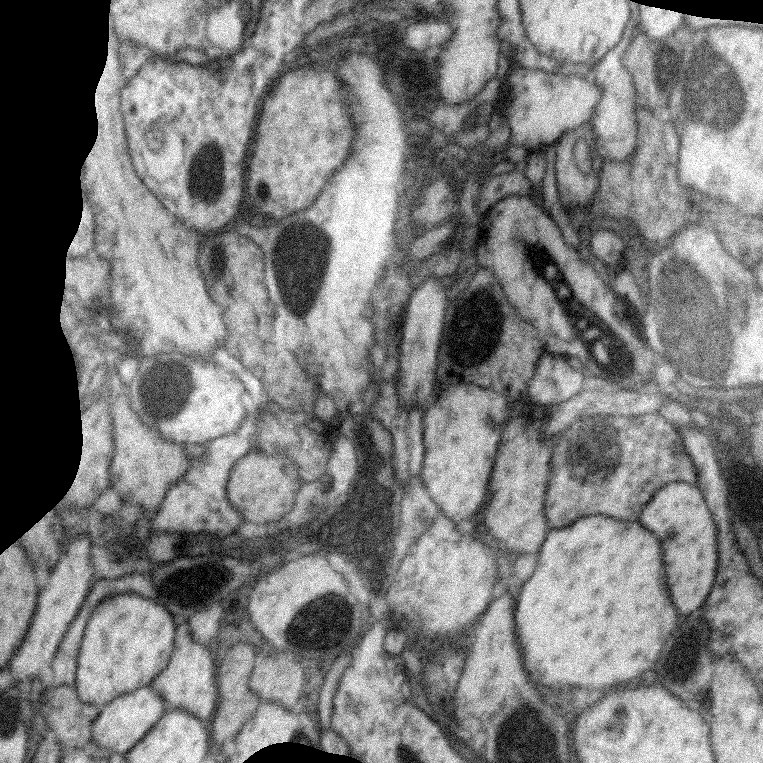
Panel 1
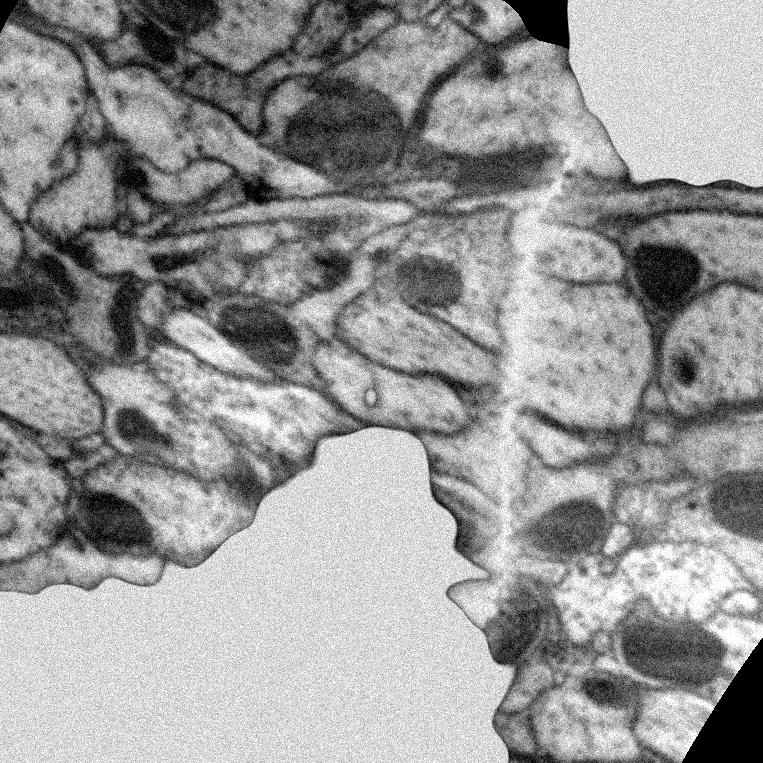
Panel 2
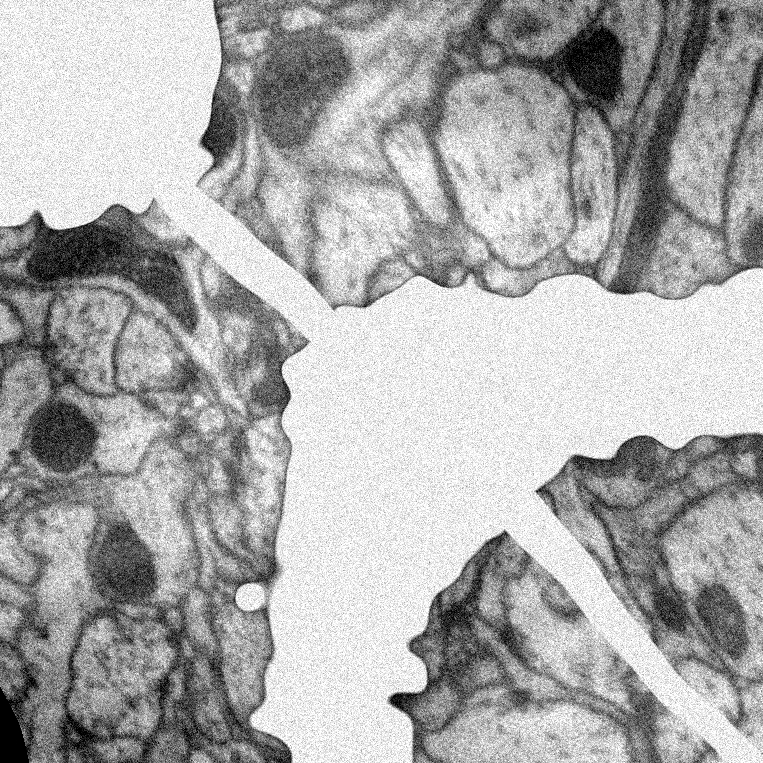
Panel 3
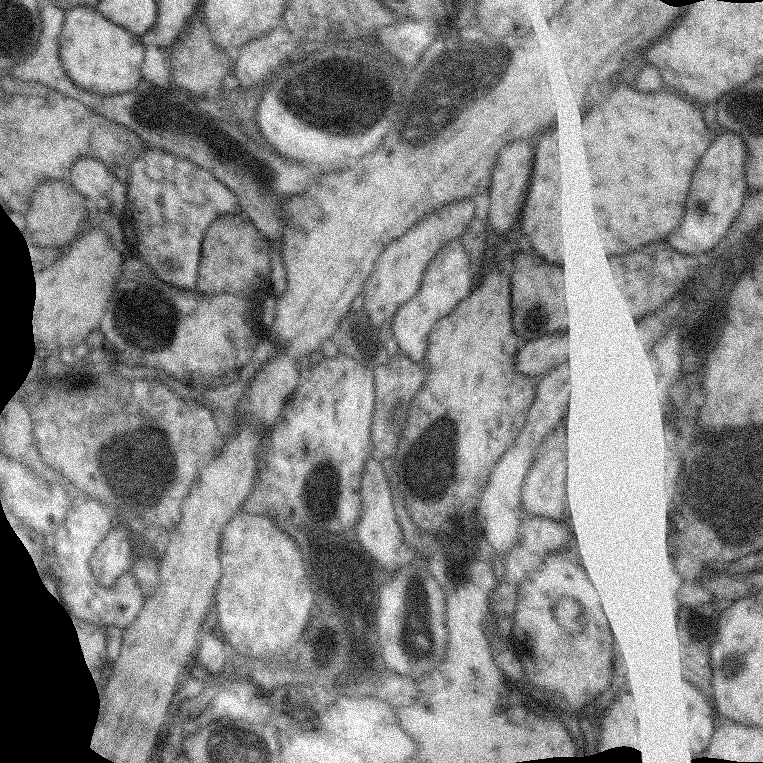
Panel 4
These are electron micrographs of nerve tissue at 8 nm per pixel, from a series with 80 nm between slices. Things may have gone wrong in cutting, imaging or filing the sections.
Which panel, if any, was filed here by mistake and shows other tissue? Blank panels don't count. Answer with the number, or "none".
none

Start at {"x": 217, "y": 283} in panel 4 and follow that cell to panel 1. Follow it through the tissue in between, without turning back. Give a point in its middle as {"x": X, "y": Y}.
{"x": 264, "y": 485}

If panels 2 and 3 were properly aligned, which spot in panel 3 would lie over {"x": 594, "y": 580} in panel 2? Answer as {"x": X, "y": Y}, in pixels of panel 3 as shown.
{"x": 247, "y": 38}

